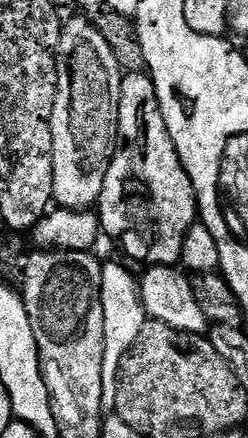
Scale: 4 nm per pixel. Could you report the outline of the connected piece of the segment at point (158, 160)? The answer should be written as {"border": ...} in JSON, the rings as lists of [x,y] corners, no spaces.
{"border":[[[123,73],[118,109],[118,137],[118,152],[108,168],[108,176],[104,176],[104,188],[96,207],[101,233],[105,237],[107,234],[132,261],[143,262],[143,267],[177,267],[182,260],[184,240],[198,218],[198,201],[192,188],[192,180],[188,180],[188,172],[184,172],[184,164],[172,144],[172,136],[168,136],[168,124],[164,124],[160,100],[156,96],[156,88],[149,73]]]}

